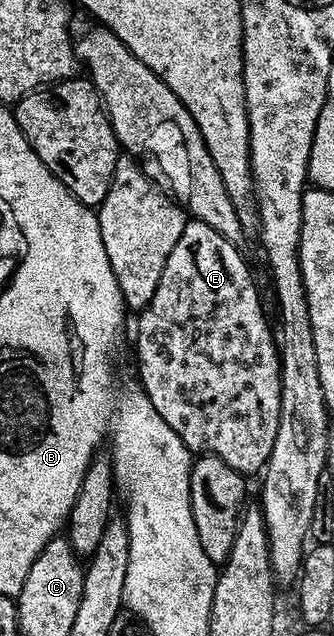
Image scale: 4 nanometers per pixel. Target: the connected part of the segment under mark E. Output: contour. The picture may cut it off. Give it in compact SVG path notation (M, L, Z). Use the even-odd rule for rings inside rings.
M192 218L181 233L181 241L173 245L173 253L169 253L169 261L165 261L165 269L161 273L161 281L157 285L157 293L153 293L153 301L138 312L139 319L139 379L141 390L153 401L153 409L161 413L165 425L173 429L181 437L183 444L192 453L206 453L221 457L234 471L244 477L262 472L267 466L267 458L273 453L273 441L277 437L277 425L281 413L281 377L279 376L279 349L273 327L267 324L263 316L263 307L259 304L259 291L251 280L251 271L243 260L244 252L235 247L217 229L205 225L200 219Z

